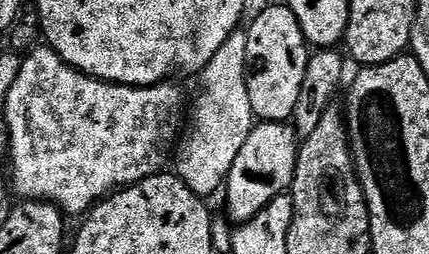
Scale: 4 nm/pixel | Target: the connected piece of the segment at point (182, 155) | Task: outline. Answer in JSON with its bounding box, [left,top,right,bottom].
[175,30,255,196]

